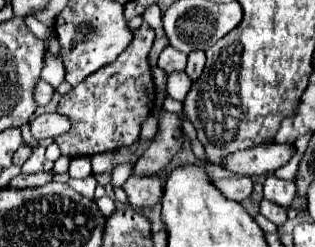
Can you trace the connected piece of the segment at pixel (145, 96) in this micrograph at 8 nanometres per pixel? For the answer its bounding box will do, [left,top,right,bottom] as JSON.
[56,24,154,156]

